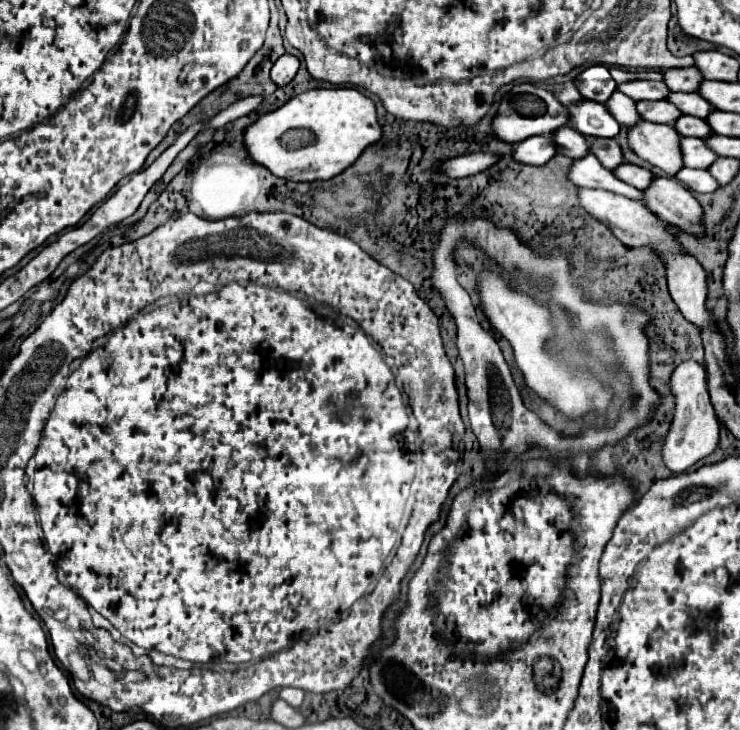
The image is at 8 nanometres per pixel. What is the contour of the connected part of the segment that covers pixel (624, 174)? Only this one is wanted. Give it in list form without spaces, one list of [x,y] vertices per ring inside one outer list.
[[[619,164],[619,168],[613,168],[615,176],[619,176],[619,180],[643,190],[643,186],[649,186],[653,174],[647,168],[635,166],[635,164]]]

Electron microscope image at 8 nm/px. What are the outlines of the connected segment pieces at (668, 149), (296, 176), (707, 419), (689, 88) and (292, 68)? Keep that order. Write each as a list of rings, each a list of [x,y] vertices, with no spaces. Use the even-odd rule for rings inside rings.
[[[639,120],[627,128],[629,148],[645,162],[665,170],[669,176],[675,176],[683,168],[679,152],[679,134],[669,124],[651,124]]]
[[[315,88],[311,92],[303,92],[273,112],[259,116],[257,122],[243,130],[243,144],[249,158],[265,166],[271,174],[293,182],[329,180],[331,176],[341,174],[359,158],[363,148],[379,138],[381,126],[377,124],[375,106],[355,88]],[[311,134],[315,136],[313,142]]]
[[[689,360],[679,364],[671,374],[669,388],[675,398],[675,412],[669,430],[661,440],[661,458],[671,472],[679,474],[715,450],[719,442],[719,420],[709,400],[705,370],[697,362]]]
[[[695,66],[691,68],[669,68],[663,72],[663,82],[671,92],[695,92],[703,76]]]
[[[283,54],[271,68],[271,80],[277,86],[285,86],[287,82],[293,80],[297,70],[299,70],[299,58],[293,54]]]

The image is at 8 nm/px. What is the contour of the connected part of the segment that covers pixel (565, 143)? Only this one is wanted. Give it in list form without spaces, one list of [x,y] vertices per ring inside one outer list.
[[[569,126],[557,128],[551,134],[551,138],[555,140],[555,144],[559,144],[559,154],[563,154],[563,156],[579,158],[579,156],[585,156],[589,152],[589,146],[585,144],[585,136]]]

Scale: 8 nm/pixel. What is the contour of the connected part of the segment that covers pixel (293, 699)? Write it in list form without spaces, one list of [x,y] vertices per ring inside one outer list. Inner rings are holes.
[[[283,688],[279,696],[281,696],[281,698],[283,698],[283,700],[289,704],[289,706],[297,708],[297,706],[301,706],[305,692],[303,692],[301,688]]]

